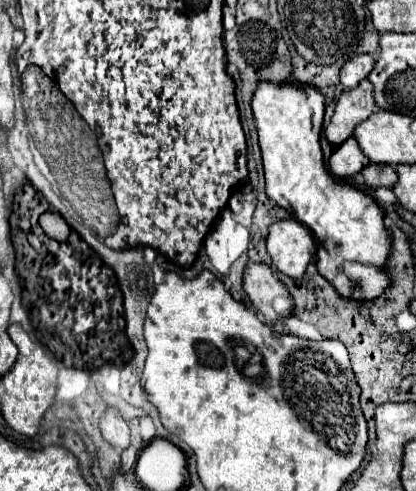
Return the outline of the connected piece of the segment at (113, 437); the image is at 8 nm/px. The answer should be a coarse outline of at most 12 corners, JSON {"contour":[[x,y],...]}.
{"contour":[[120,411],[100,417],[102,437],[118,447],[130,445],[130,429]]}

